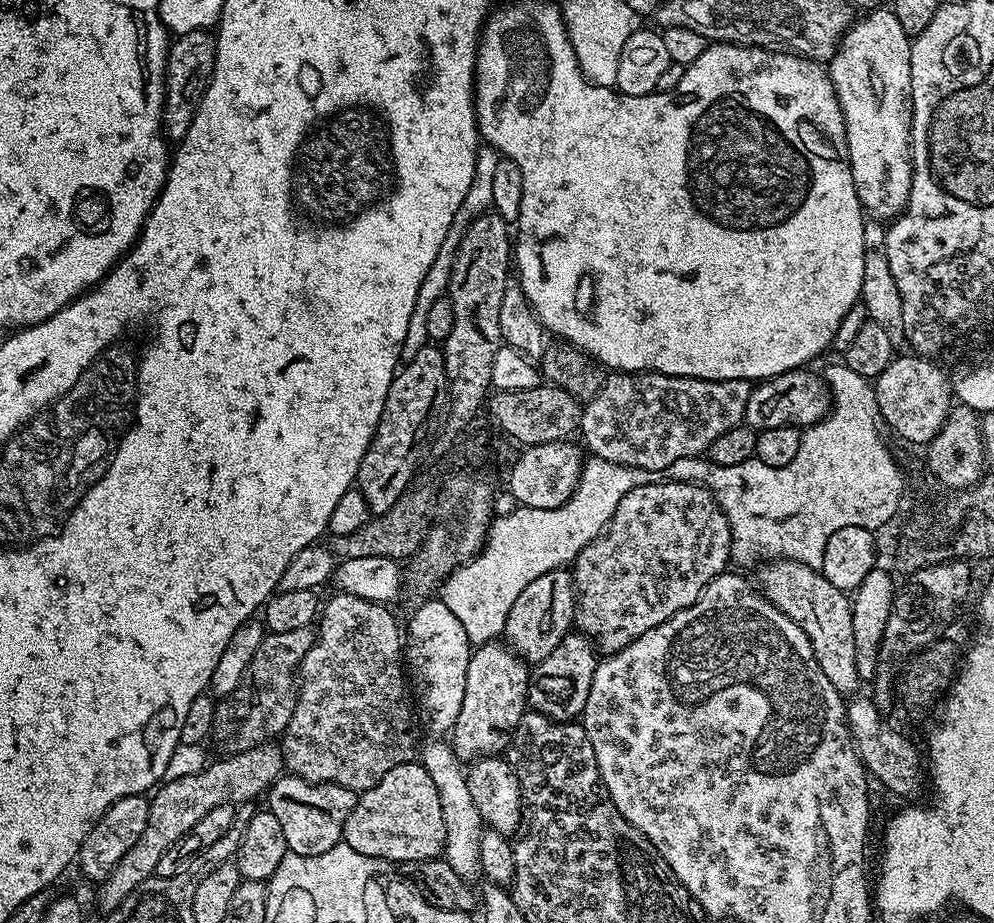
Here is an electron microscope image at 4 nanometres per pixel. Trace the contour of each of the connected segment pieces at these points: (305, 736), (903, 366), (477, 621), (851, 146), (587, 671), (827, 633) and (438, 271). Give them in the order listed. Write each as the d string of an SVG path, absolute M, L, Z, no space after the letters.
M337 591L335 595L323 601L320 629L315 629L310 650L300 663L294 714L282 737L284 767L315 784L337 784L359 794L382 782L394 766L413 763L418 752L412 737L414 704L406 679L402 628L396 625L393 609L354 594Z
M919 354L907 355L897 355L890 362L890 366L886 366L886 370L882 370L882 374L876 377L874 381L876 401L880 411L880 419L887 427L889 424L908 444L927 446L938 434L938 430L942 430L948 413L954 407L954 384L951 379L948 381L947 374L936 365L936 362Z
M589 455L585 459L584 469L574 494L562 506L554 510L534 510L516 506L513 507L513 512L508 512L505 516L497 515L488 530L488 538L483 548L467 564L461 564L454 569L442 584L443 602L446 606L450 606L450 614L454 614L458 622L462 622L462 630L466 630L469 644L473 646L491 644L497 638L503 637L510 606L514 606L518 594L522 594L522 590L526 590L526 586L530 586L534 578L542 578L542 574L550 570L571 565L576 555L590 542L594 542L594 538L598 538L598 534L612 521L614 510L618 510L618 502L622 502L622 498L626 498L630 490L643 484L657 483L657 480L655 472L627 468Z
M881 6L855 21L852 27L844 34L844 39L840 41L840 47L832 55L826 71L832 80L832 85L836 91L836 97L840 103L840 109L844 115L844 129L846 130L846 142L848 143L848 161L852 164L852 177L854 178L854 190L858 190L860 207L871 219L881 222L895 221L896 217L904 211L910 198L910 186L912 185L912 87L910 86L910 54L912 53L912 40L902 30L902 22L887 7Z
M579 630L569 632L566 638L542 662L531 669L528 678L528 708L541 712L551 720L572 722L583 713L590 686L594 682L598 652L591 640Z
M769 560L759 565L758 587L782 614L786 614L810 638L814 658L822 666L822 674L842 694L852 694L862 681L856 665L854 618L849 593L838 590L823 572L793 560Z
M482 148L477 152L474 182L470 184L469 193L463 199L463 205L460 207L458 214L455 215L455 220L451 224L450 230L447 231L446 239L442 242L441 249L438 250L438 257L435 258L433 265L430 266L430 270L427 271L426 278L423 279L422 286L419 287L414 313L410 316L409 329L406 330L406 339L400 351L401 363L405 364L413 361L418 351L429 345L430 341L426 334L427 313L434 306L434 302L447 293L449 278L453 268L453 260L456 257L457 248L461 244L462 234L465 233L465 230L469 228L473 221L483 216L485 212L492 208L495 167L498 166L498 162L501 159L502 157L496 149Z

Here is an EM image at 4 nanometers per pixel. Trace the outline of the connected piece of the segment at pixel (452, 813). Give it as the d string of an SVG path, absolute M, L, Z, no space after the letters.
M432 738L428 745L421 747L418 752L418 763L430 774L434 782L434 790L438 790L438 802L442 805L442 826L444 827L443 859L454 866L456 873L466 881L472 876L481 875L478 842L480 833L485 829L483 818L478 814L478 806L474 806L474 797L470 794L468 773L465 765L458 758L451 743L444 738Z

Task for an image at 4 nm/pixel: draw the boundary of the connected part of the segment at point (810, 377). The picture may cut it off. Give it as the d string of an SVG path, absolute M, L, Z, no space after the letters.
M796 368L792 372L783 372L757 383L746 402L744 423L759 434L778 426L792 426L803 430L824 419L832 406L832 393L817 373L815 376L808 371L812 370Z

